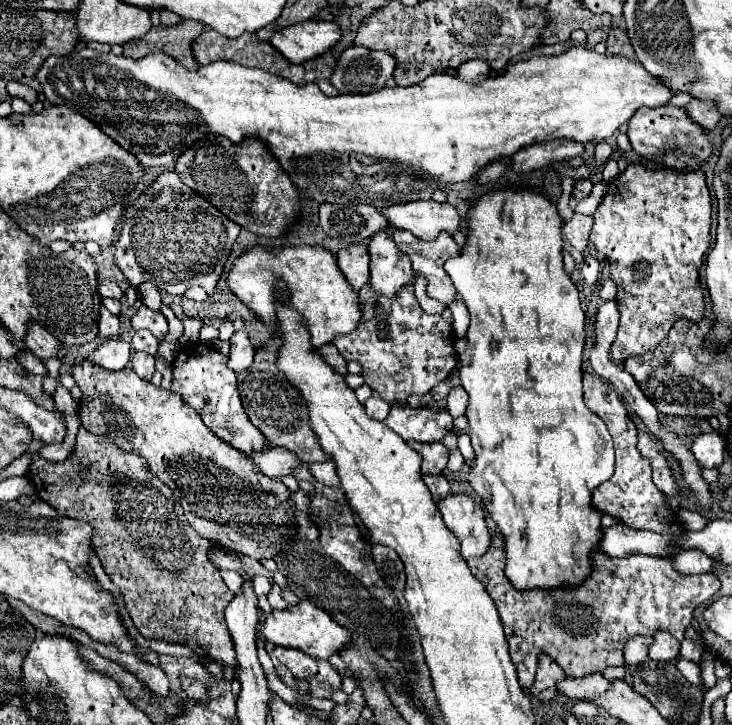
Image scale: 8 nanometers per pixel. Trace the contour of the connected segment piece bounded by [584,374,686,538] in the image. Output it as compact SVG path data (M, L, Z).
M584 374L584 404L606 422L608 432L614 440L614 452L616 452L614 476L608 482L594 488L592 506L602 514L610 514L612 518L620 520L632 530L652 530L656 534L680 538L686 532L686 526L682 518L668 506L666 494L660 492L652 482L648 460L640 458L636 450L636 426L628 418L628 412L622 406L614 388L594 374Z

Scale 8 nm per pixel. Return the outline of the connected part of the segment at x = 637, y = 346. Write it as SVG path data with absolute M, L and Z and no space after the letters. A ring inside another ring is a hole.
M630 164L618 178L608 184L606 196L594 212L594 228L590 242L610 262L610 278L618 286L616 304L620 310L620 326L610 354L616 362L630 356L640 356L662 342L676 320L702 320L704 294L700 288L700 266L710 248L710 192L704 172L672 172L646 170L640 164Z

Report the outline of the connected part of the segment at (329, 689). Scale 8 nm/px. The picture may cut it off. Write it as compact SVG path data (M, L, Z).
M276 646L274 656L290 668L294 678L306 680L310 684L308 694L318 698L330 698L336 690L342 690L340 674L326 660L316 660L308 654L302 654L300 650L280 646Z

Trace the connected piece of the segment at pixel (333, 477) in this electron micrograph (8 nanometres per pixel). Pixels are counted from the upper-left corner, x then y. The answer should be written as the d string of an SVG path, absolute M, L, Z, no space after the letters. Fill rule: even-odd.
M316 462L316 464L312 464L310 466L310 472L312 472L312 476L320 482L320 484L324 484L324 486L340 486L340 478L338 478L338 474L336 474L336 468L334 468L334 464L330 462L330 464L320 464L320 462Z

